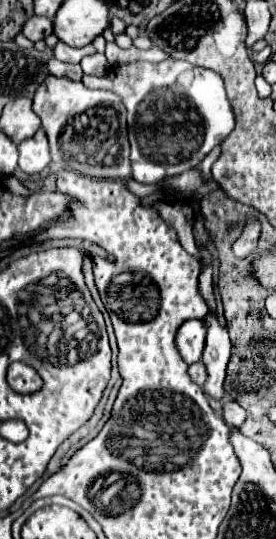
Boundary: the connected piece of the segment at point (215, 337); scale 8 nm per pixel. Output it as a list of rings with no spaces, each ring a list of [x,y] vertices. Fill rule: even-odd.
[[[209,313],[205,317],[205,323],[207,323],[209,331],[207,331],[207,343],[205,343],[205,351],[203,351],[203,359],[201,359],[207,369],[207,381],[205,381],[203,389],[211,399],[221,401],[225,395],[223,381],[225,381],[227,361],[231,355],[231,341],[227,335],[227,329],[219,325],[219,321],[213,313]]]

